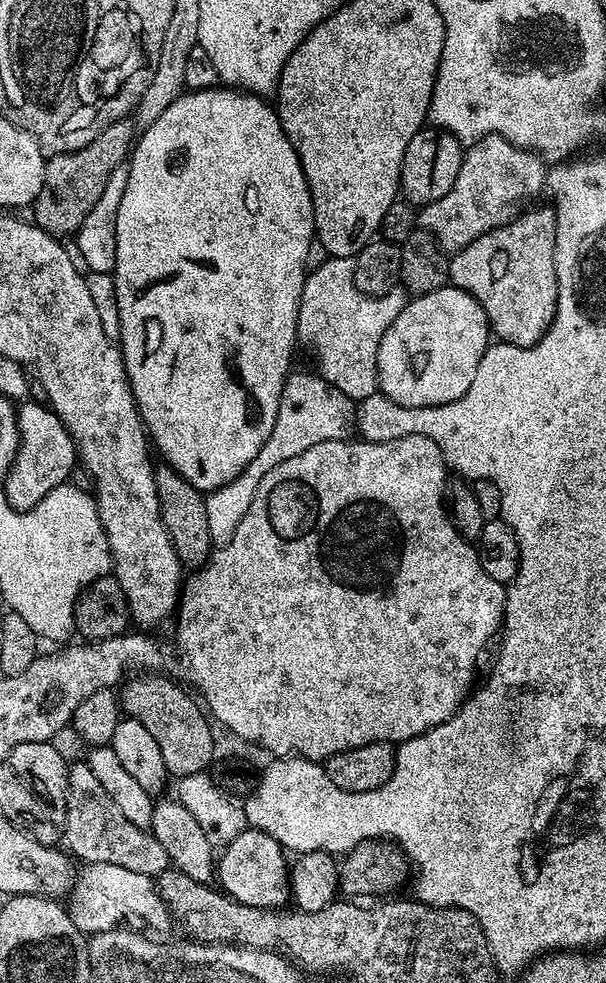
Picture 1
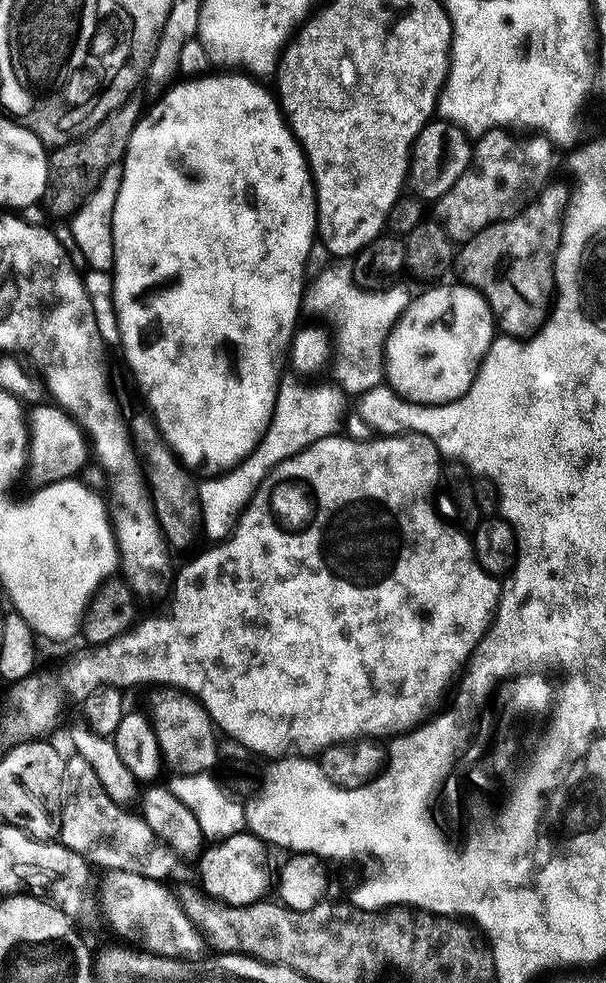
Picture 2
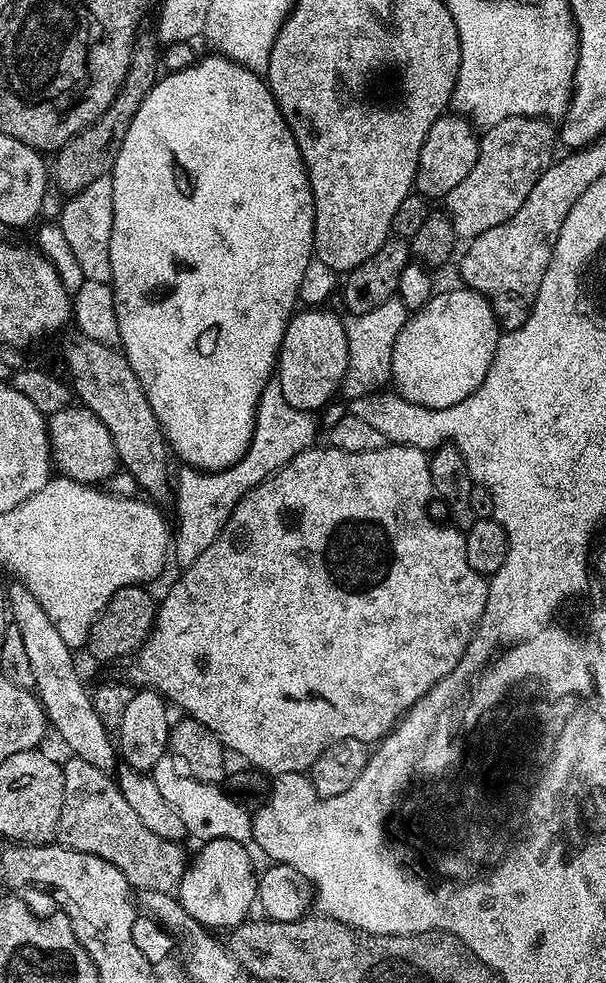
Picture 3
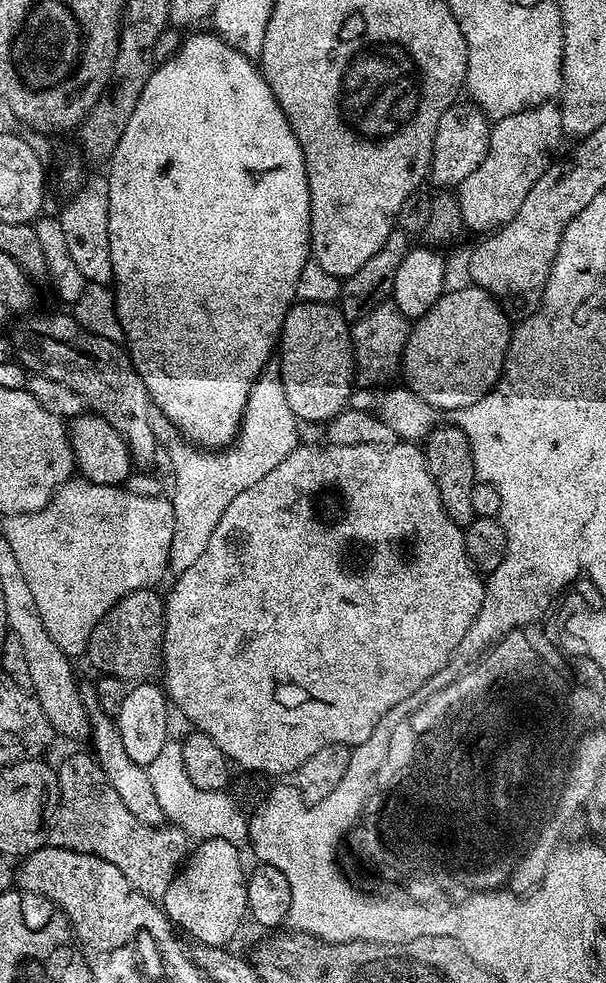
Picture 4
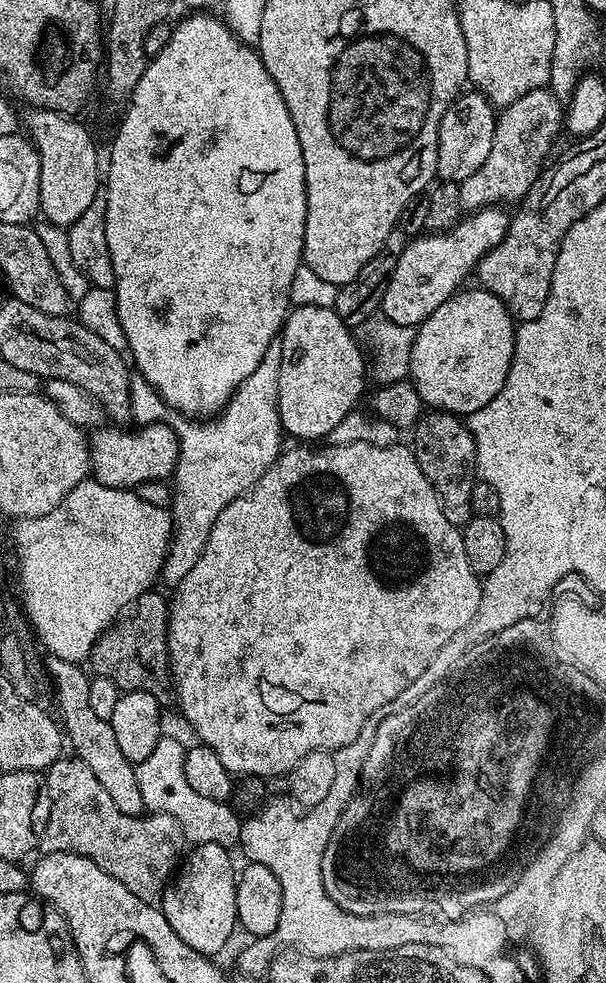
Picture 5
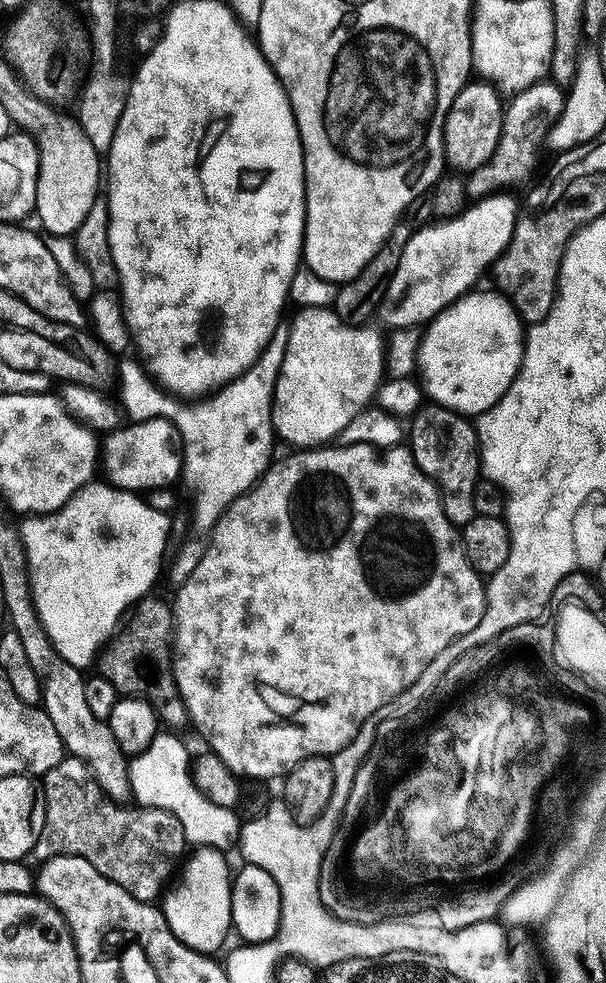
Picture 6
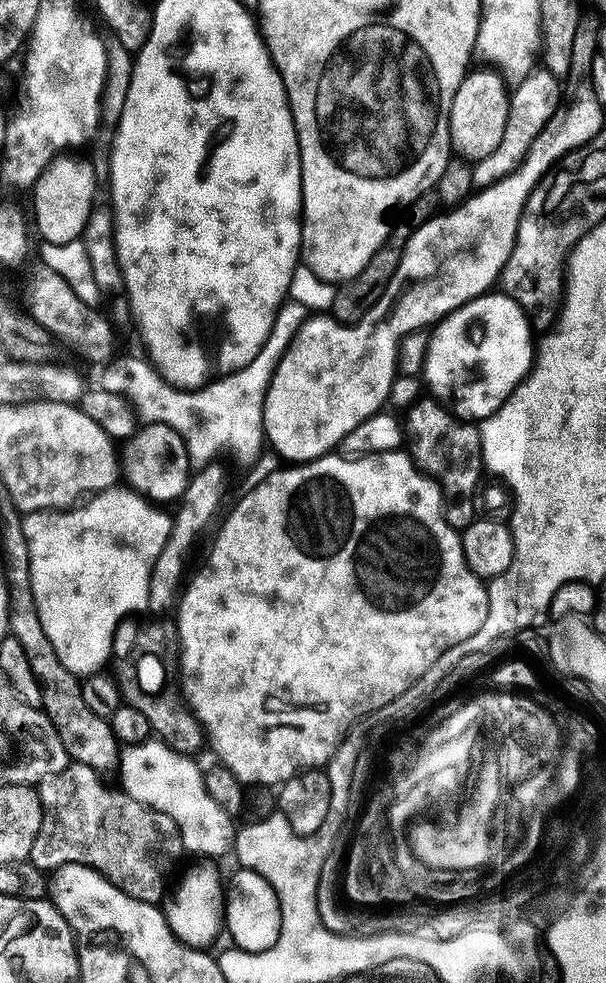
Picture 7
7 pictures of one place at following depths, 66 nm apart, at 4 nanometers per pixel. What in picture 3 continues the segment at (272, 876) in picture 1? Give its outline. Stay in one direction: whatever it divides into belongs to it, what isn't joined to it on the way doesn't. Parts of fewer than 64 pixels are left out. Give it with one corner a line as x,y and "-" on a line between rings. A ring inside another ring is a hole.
234,839
207,840
184,869
176,889
177,900
192,918
209,930
235,928
249,917
248,908
257,901
258,876
244,847
241,841

